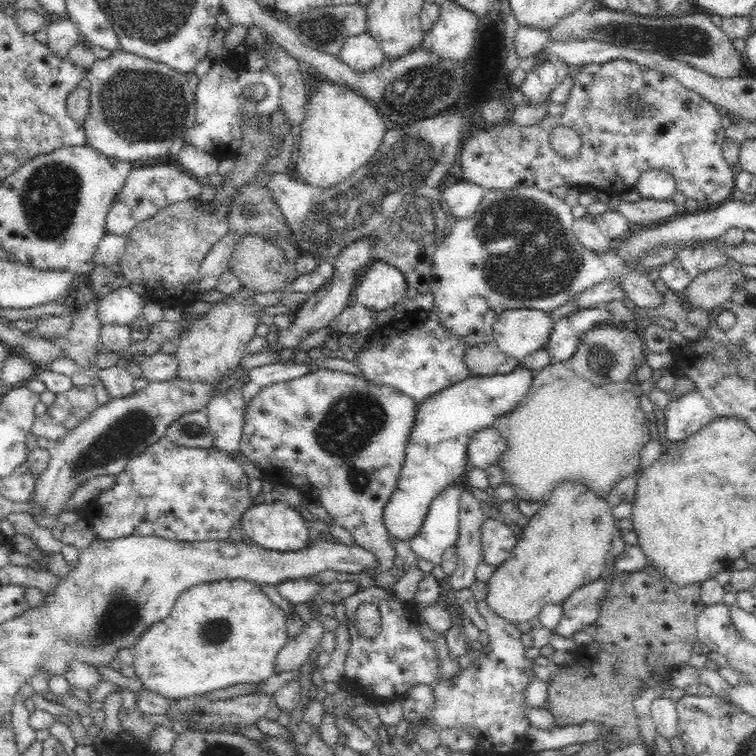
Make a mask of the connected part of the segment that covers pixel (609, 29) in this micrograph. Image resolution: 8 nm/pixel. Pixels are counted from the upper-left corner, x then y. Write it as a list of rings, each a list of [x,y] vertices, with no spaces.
[[[598,6],[593,11],[582,8],[562,16],[556,26],[548,29],[553,42],[596,40],[633,50],[656,52],[662,56],[686,61],[694,68],[718,78],[732,78],[749,72],[744,55],[737,52],[733,41],[716,26],[710,14],[674,14],[669,17],[637,15],[630,11],[612,10]]]

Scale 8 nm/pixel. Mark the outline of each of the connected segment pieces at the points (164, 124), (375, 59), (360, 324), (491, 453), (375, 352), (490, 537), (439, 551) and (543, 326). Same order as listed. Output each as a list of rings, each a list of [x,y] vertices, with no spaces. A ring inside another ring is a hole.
[[[122,50],[114,51],[104,60],[96,59],[96,62],[86,71],[87,78],[90,80],[90,114],[82,121],[86,144],[122,162],[147,158],[169,160],[169,152],[174,140],[184,141],[184,132],[192,128],[196,120],[195,93],[186,79],[187,73],[179,73],[161,62]]]
[[[367,32],[350,36],[337,52],[337,57],[355,71],[377,69],[385,59],[375,38]]]
[[[352,302],[342,312],[342,315],[331,324],[332,335],[356,334],[365,332],[371,326],[375,326],[378,312],[365,308],[362,304]]]
[[[486,426],[472,435],[467,457],[474,467],[486,469],[492,464],[497,464],[506,449],[505,437],[492,426]]]
[[[432,309],[406,311],[401,320],[393,318],[368,335],[367,348],[356,353],[355,363],[360,369],[357,376],[370,384],[392,387],[420,404],[444,388],[452,387],[471,376],[468,367],[464,364],[464,349],[464,343],[458,337],[452,337],[439,321],[438,312]]]
[[[487,517],[481,534],[483,563],[498,567],[512,556],[518,537],[502,521]]]
[[[454,486],[445,488],[430,503],[420,531],[410,538],[411,549],[419,558],[440,565],[444,550],[455,546],[459,537],[460,492]]]
[[[530,308],[504,310],[492,324],[493,342],[500,352],[520,360],[548,346],[554,330],[549,313]]]

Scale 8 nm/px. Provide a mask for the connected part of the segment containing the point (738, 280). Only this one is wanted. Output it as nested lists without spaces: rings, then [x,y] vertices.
[[[730,261],[726,267],[700,274],[679,296],[685,307],[710,311],[730,300],[734,288],[744,287],[748,279],[742,273],[741,264]]]

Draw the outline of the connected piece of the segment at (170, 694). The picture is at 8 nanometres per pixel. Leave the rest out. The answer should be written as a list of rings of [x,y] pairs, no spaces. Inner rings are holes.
[[[222,579],[195,584],[176,600],[164,620],[152,624],[133,646],[133,667],[142,685],[169,699],[186,698],[236,684],[260,683],[276,674],[276,656],[289,639],[286,614],[272,603],[258,583]]]

